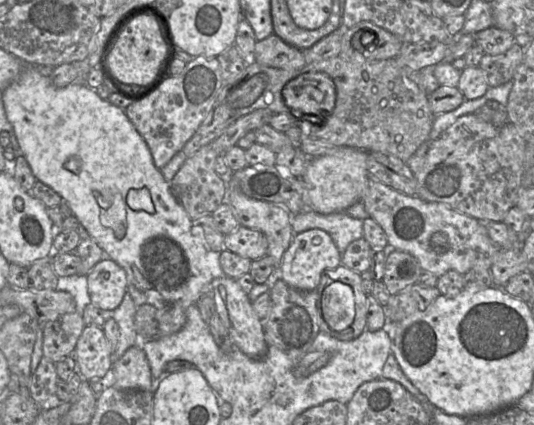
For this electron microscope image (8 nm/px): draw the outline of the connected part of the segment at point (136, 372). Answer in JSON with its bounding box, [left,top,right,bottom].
[112,343,167,392]

